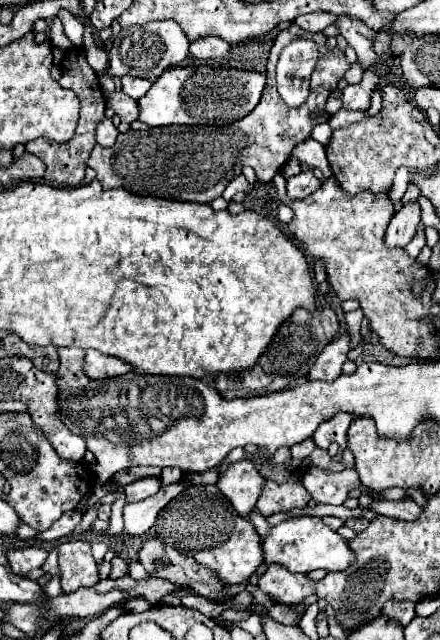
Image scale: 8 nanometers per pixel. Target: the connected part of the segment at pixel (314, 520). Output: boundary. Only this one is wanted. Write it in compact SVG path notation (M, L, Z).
M320 517L286 519L266 533L262 545L266 563L282 563L292 573L310 573L316 569L344 571L354 561L354 553L348 549L348 543L336 531L326 527Z

